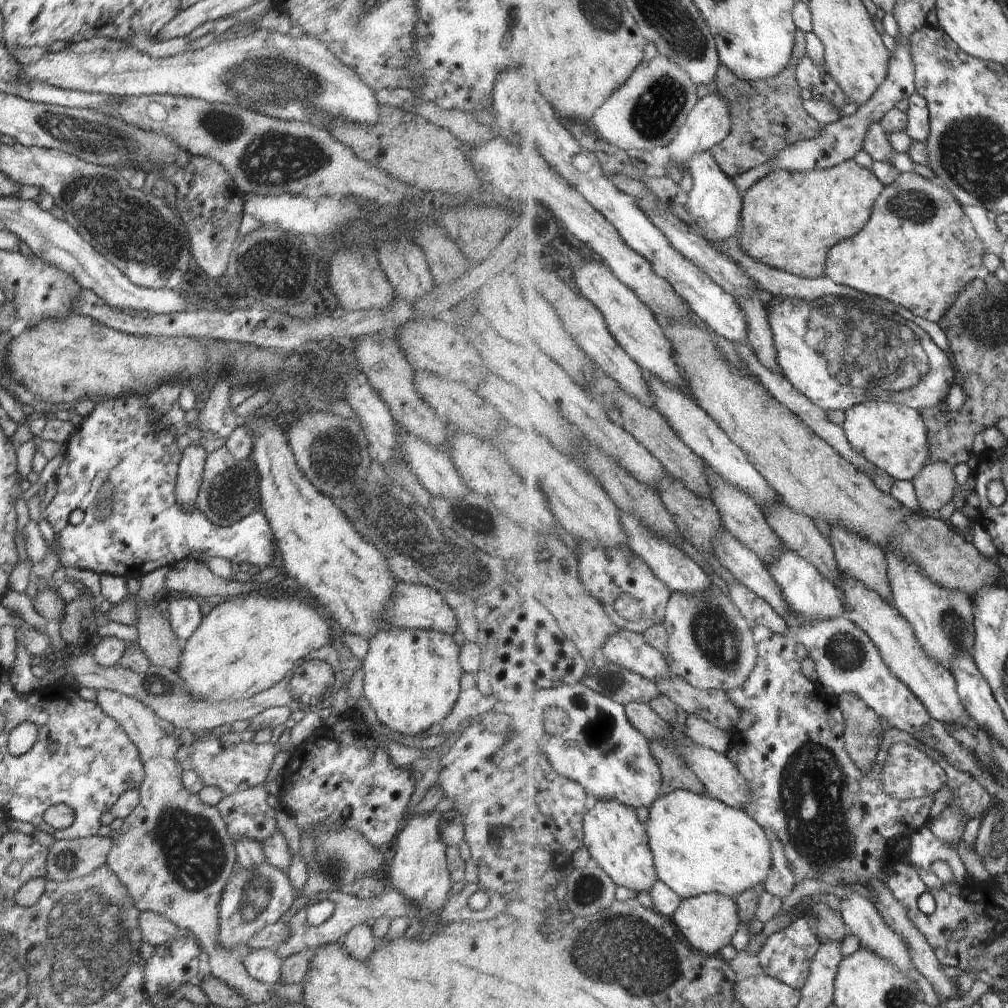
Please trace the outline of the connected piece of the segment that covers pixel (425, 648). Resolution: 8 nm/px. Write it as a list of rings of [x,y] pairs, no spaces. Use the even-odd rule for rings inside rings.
[[[403,627],[382,628],[368,640],[366,658],[361,661],[364,670],[363,689],[372,710],[383,727],[406,736],[417,736],[430,726],[441,724],[450,714],[459,695],[463,674],[459,663],[459,646],[450,634],[436,630],[406,629]]]

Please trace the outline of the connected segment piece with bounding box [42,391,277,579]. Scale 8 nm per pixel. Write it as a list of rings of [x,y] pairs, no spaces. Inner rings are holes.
[[[130,392],[129,396],[116,396],[113,400],[103,400],[95,403],[93,411],[83,422],[76,427],[66,442],[65,459],[56,471],[57,493],[46,507],[43,516],[54,529],[54,540],[58,541],[59,549],[56,556],[61,566],[70,568],[88,569],[100,574],[123,574],[126,579],[140,578],[147,574],[148,562],[153,562],[150,568],[156,570],[162,566],[173,566],[176,562],[188,559],[189,561],[207,562],[211,558],[224,558],[233,567],[239,564],[249,564],[252,569],[264,569],[272,560],[277,550],[272,528],[264,516],[264,512],[256,511],[231,524],[220,527],[212,524],[200,510],[190,508],[184,510],[176,500],[176,479],[179,470],[181,452],[176,445],[177,430],[162,428],[161,415],[146,406],[148,393]],[[104,484],[112,486],[110,496],[110,512],[102,520],[96,508],[98,492]],[[74,510],[84,512],[80,524],[73,525],[69,517]]]

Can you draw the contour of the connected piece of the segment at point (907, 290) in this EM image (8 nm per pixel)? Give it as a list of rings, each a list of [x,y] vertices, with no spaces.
[[[912,170],[900,173],[893,183],[886,185],[865,230],[854,238],[844,240],[830,252],[827,276],[838,284],[901,304],[913,314],[939,323],[958,302],[958,296],[974,280],[978,280],[979,270],[986,263],[984,256],[988,252],[989,245],[982,240],[955,194],[943,183]]]

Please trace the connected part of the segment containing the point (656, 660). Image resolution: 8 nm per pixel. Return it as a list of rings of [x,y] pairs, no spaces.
[[[621,629],[610,636],[602,651],[608,661],[626,666],[650,680],[657,682],[670,676],[668,659],[646,640],[645,634]]]

